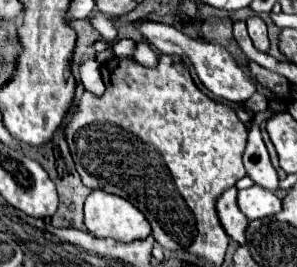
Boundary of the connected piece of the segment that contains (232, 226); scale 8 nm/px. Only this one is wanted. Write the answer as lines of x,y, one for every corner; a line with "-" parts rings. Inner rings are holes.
230,187
228,191
224,191
224,195
216,201
216,209
218,209
220,221
224,225
224,231
234,241
238,241
242,245
244,243
244,231
246,231
248,219
246,219
246,215
240,211
240,207
236,203
236,195
238,195
236,187

